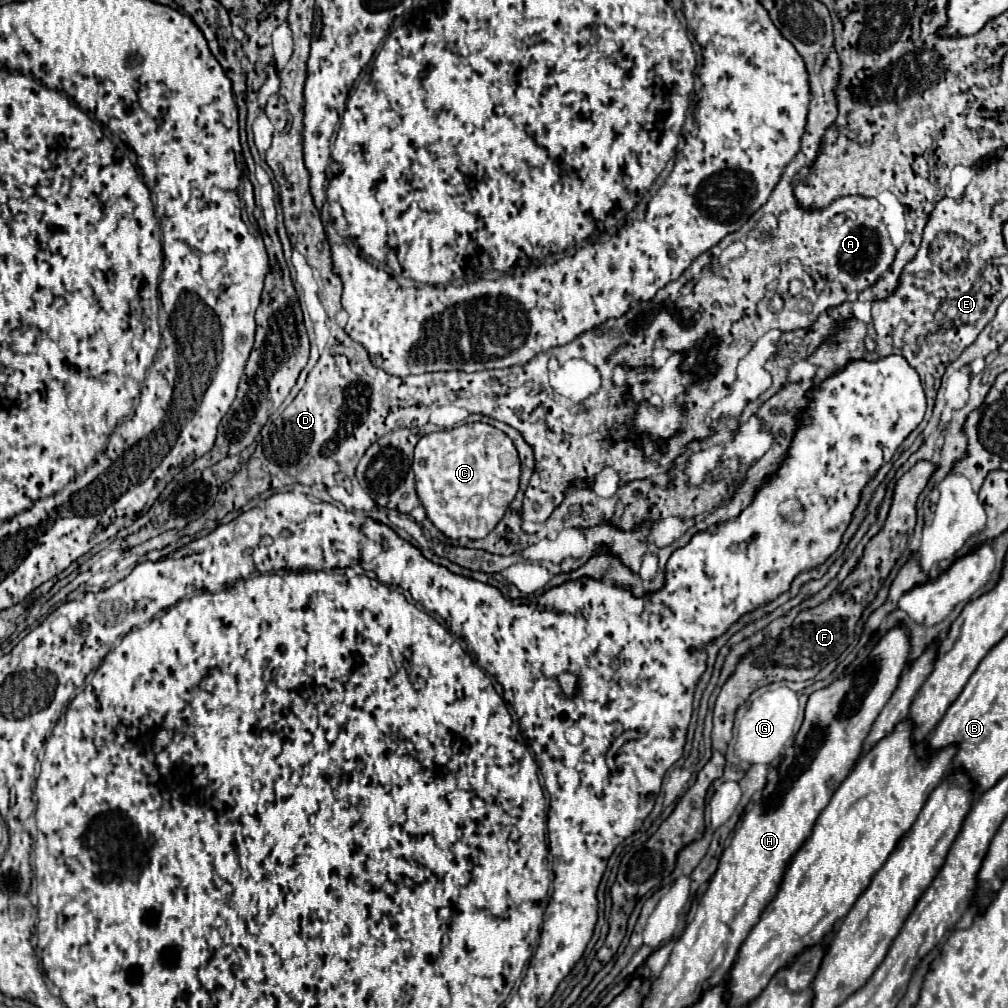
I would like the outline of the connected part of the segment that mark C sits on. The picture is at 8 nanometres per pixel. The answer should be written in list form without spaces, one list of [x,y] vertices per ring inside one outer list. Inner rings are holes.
[[[482,422],[462,424],[452,430],[442,430],[442,432],[432,432],[422,436],[420,442],[416,444],[412,470],[416,474],[418,498],[430,522],[444,536],[452,540],[460,540],[460,538],[478,540],[488,536],[496,528],[496,524],[502,520],[510,502],[514,500],[518,492],[518,480],[520,480],[520,460],[512,440],[498,428]]]

